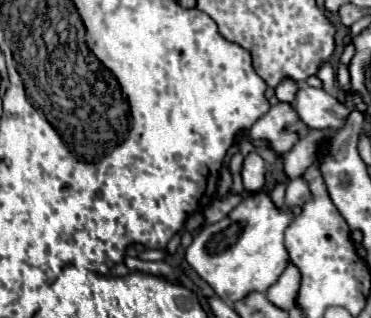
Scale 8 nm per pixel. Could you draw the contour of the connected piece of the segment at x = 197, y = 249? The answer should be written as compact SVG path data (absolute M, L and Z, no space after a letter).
M253 192L243 198L223 220L205 226L185 252L189 266L215 290L221 300L241 300L251 290L265 292L289 264L283 232L293 222L291 208L277 208L269 192Z

